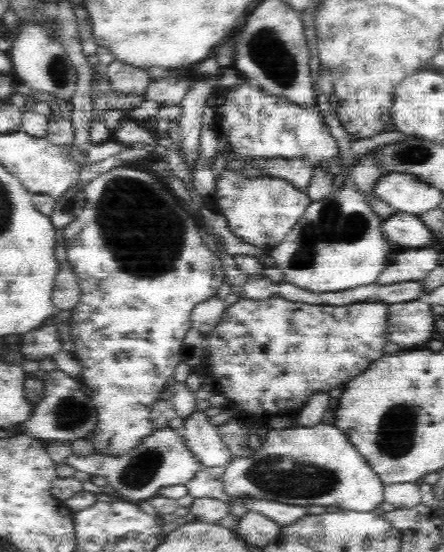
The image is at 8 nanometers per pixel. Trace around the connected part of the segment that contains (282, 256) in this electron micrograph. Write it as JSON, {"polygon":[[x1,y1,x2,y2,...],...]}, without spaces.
{"polygon":[[350,173,346,174,345,185,317,202,311,201,303,218,289,231,289,234,268,253,275,259,275,266,281,269,284,280,313,292,335,292,350,288,373,284,379,275,387,268,389,256,399,250,397,246,385,237,381,225,384,219,379,217,369,205,371,196,357,191,349,181]]}

